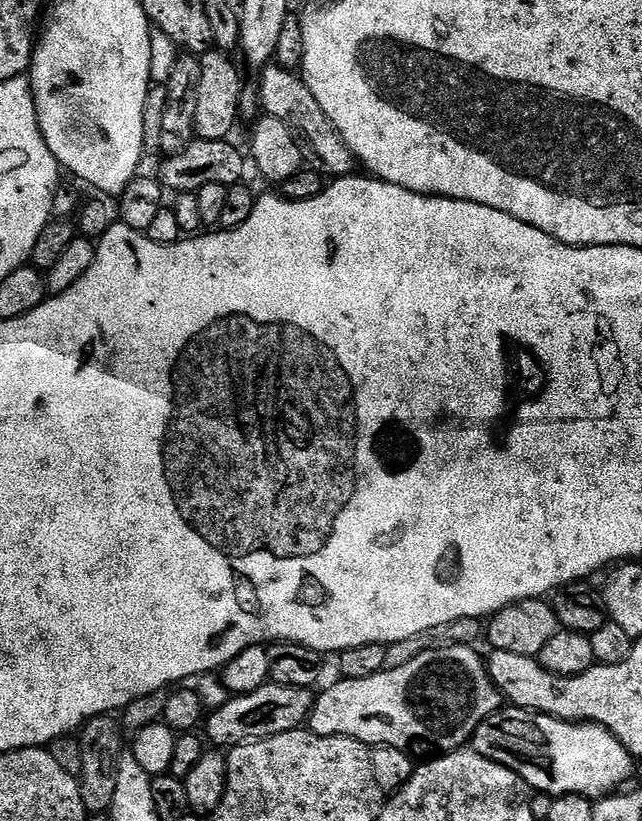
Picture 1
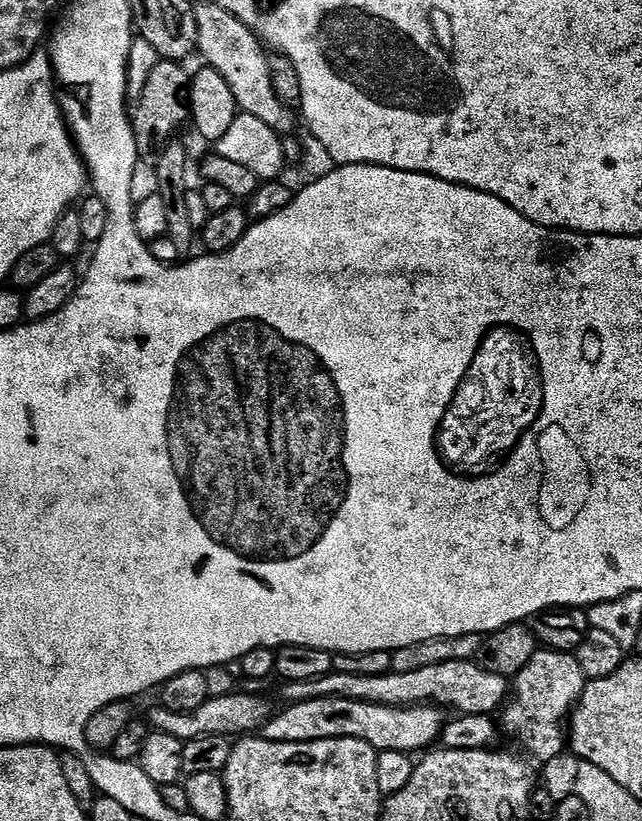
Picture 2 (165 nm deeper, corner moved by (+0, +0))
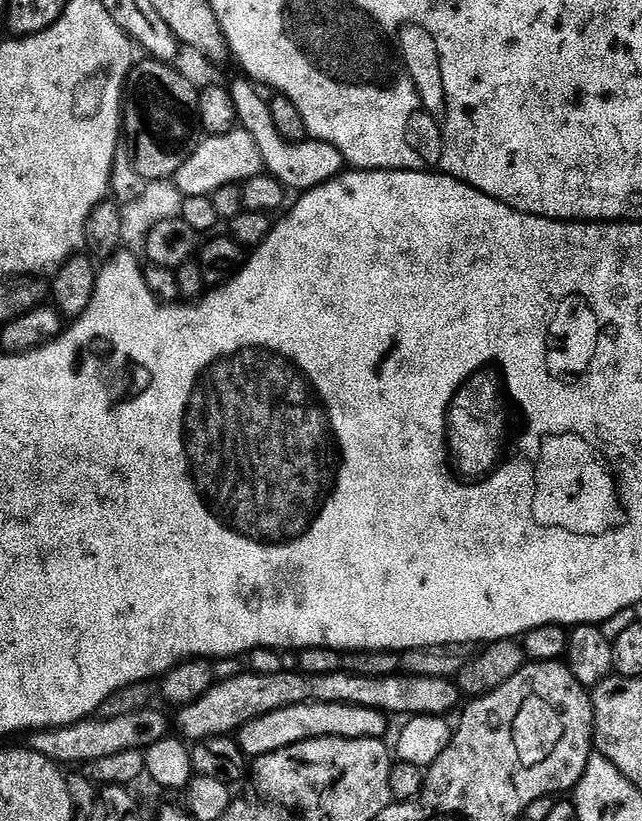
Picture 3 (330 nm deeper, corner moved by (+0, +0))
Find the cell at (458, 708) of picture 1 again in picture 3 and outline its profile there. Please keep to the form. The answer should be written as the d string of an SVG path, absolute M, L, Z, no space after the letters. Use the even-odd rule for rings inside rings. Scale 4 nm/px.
M326 702L286 706L262 718L254 718L254 722L242 726L238 733L238 743L246 757L255 758L289 748L292 744L301 744L307 740L317 740L327 736L378 740L387 737L388 720L389 717L385 713L370 710L366 706L327 704Z

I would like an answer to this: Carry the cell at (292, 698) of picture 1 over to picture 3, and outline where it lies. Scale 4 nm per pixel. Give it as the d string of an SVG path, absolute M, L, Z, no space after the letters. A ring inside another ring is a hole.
M149 706L110 720L89 718L80 720L77 724L70 724L67 728L46 728L31 733L27 737L26 744L38 754L50 758L61 766L67 764L83 766L98 758L107 758L109 754L122 754L122 750L143 752L145 748L154 746L154 742L163 740L169 735L168 724L170 728L169 717L167 720L156 706Z

